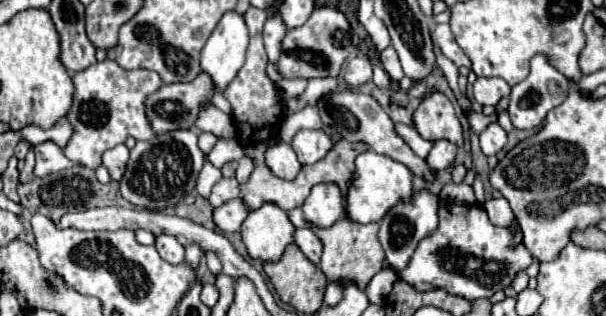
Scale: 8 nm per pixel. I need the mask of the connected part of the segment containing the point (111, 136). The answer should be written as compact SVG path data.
M103 60L77 72L73 76L73 86L73 104L67 112L73 136L63 148L63 154L69 160L95 170L101 166L103 152L123 144L129 136L135 140L153 140L157 136L145 114L145 100L163 86L157 72L147 68L123 70L117 62Z

